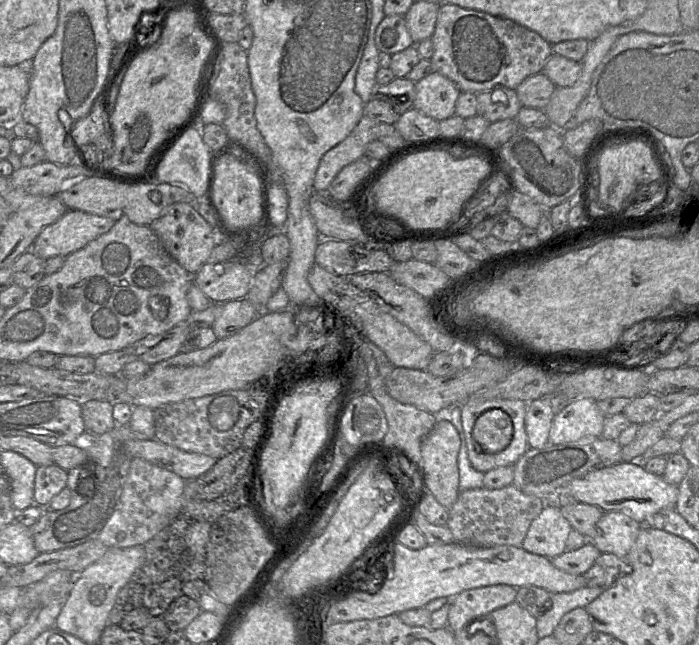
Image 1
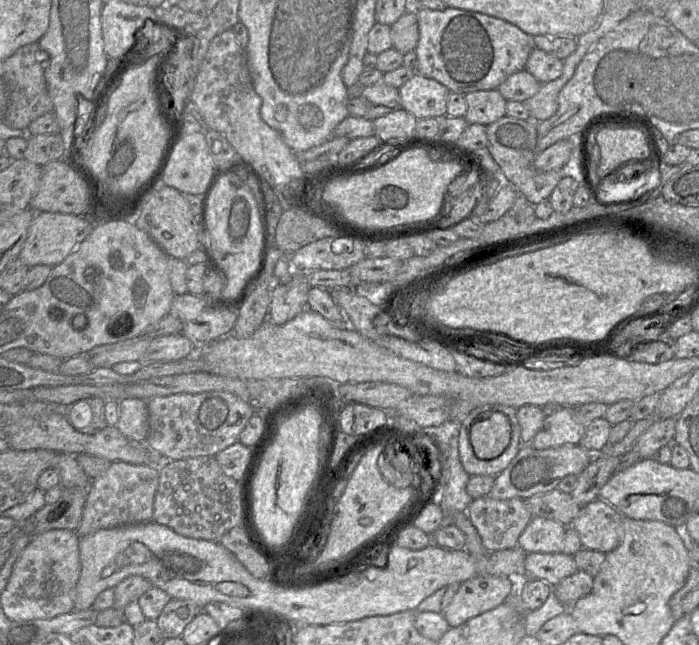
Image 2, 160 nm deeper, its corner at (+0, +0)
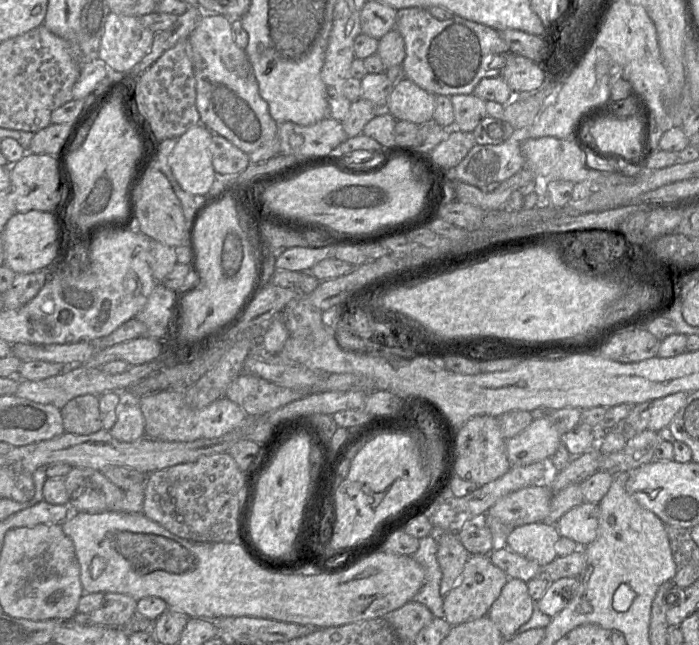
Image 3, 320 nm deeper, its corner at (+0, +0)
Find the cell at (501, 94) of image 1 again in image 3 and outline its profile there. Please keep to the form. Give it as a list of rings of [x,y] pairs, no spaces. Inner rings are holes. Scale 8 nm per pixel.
[[[459,94],[450,98],[454,109],[454,128],[472,133],[487,116],[486,101],[474,94]]]

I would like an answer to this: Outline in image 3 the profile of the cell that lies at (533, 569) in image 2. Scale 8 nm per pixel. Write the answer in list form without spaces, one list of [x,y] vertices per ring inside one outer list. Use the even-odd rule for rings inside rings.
[[[496,547],[489,554],[489,558],[509,578],[517,578],[528,582],[530,579],[542,575],[543,566],[511,551],[508,547]]]

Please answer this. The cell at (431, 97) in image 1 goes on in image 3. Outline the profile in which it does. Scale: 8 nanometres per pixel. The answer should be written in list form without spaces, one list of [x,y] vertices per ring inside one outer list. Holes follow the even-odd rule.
[[[404,78],[390,93],[387,107],[397,121],[403,120],[422,125],[432,120],[436,100],[435,95]]]

